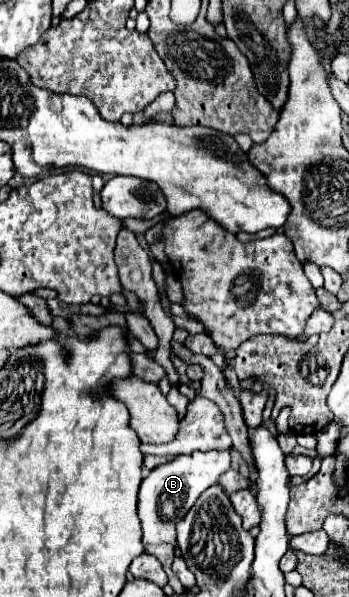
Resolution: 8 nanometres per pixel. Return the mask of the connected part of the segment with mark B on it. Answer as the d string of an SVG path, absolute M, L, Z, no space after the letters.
M195 452L189 456L177 456L157 468L153 468L141 482L139 490L139 520L143 526L143 546L147 544L171 544L177 546L177 532L175 526L185 518L189 508L195 500L205 492L209 486L217 484L219 476L231 468L229 452Z

